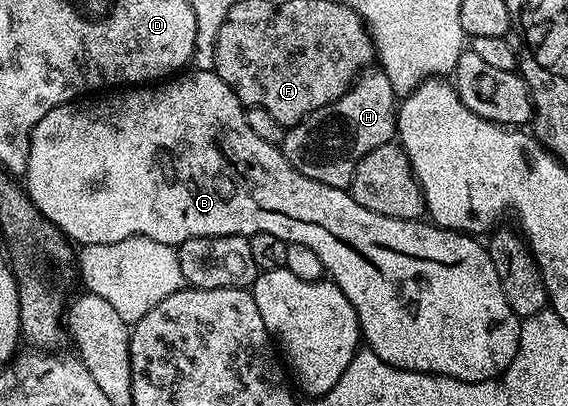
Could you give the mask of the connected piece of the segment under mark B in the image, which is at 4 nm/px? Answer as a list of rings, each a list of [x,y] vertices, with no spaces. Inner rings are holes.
[[[192,68],[164,80],[158,87],[123,87],[118,91],[107,91],[102,95],[91,95],[86,99],[76,99],[53,107],[53,111],[49,111],[49,115],[45,115],[45,119],[41,119],[41,123],[37,123],[37,127],[33,127],[31,132],[25,188],[28,194],[33,195],[37,208],[61,232],[66,233],[68,241],[79,247],[93,243],[121,243],[121,239],[130,237],[148,237],[157,239],[157,243],[177,247],[185,243],[185,239],[249,238],[255,233],[277,235],[277,239],[282,241],[304,244],[312,248],[314,254],[321,259],[326,276],[334,281],[337,287],[341,287],[345,299],[349,299],[353,311],[357,311],[359,332],[366,348],[372,349],[385,363],[398,369],[408,369],[414,373],[438,373],[440,377],[452,377],[458,381],[491,381],[494,377],[500,377],[509,367],[509,363],[513,363],[513,355],[517,355],[521,319],[509,307],[505,291],[501,291],[501,279],[497,279],[497,267],[493,267],[493,259],[486,244],[478,245],[474,236],[461,233],[457,229],[441,229],[423,219],[406,221],[377,215],[377,211],[361,207],[361,203],[357,203],[347,189],[334,189],[301,175],[285,159],[280,146],[265,143],[265,139],[254,134],[247,122],[245,106],[213,71]]]

